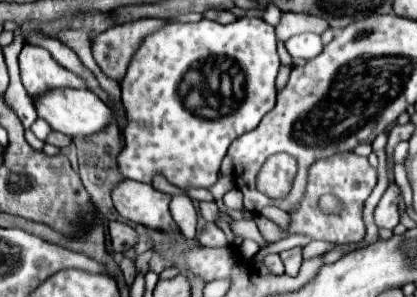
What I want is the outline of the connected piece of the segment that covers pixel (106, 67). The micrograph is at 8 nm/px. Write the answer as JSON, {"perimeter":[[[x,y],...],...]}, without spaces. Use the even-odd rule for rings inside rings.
{"perimeter":[[[136,19],[124,25],[106,29],[104,33],[98,33],[92,41],[92,55],[96,63],[108,77],[120,81],[140,41],[148,33],[154,33],[156,29],[160,29],[164,23],[166,21],[162,19]]]}

